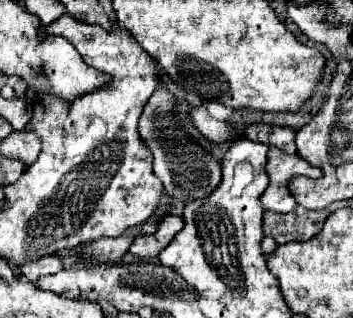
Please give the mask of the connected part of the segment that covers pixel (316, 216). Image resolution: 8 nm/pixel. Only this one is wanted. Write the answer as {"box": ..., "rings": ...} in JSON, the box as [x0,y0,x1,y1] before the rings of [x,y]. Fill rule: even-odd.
{"box":[263,205,335,243],"rings":[[[297,205],[291,213],[279,215],[273,211],[263,213],[263,225],[265,235],[271,235],[277,243],[289,243],[289,241],[305,241],[315,237],[327,217],[335,211],[335,207],[329,207],[325,211],[309,211],[301,205]]]}

